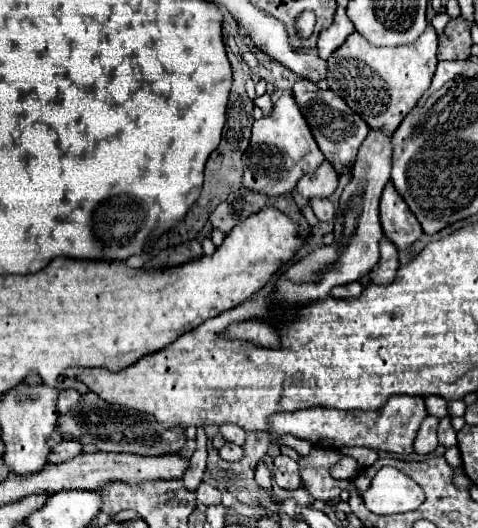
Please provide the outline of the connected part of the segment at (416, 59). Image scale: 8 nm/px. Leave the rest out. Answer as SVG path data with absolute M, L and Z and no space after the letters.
M431 25L427 27L427 31L423 31L423 35L415 43L407 43L403 47L375 47L375 45L367 43L367 39L363 39L363 35L359 35L355 31L353 35L349 35L349 39L343 43L343 47L339 47L331 55L331 59L327 59L327 83L329 83L329 89L339 93L341 99L345 99L345 103L355 113L359 113L371 129L381 129L385 133L393 133L399 127L399 123L403 121L403 117L415 107L419 97L429 87L435 67L437 67L435 55L437 55L437 33Z

